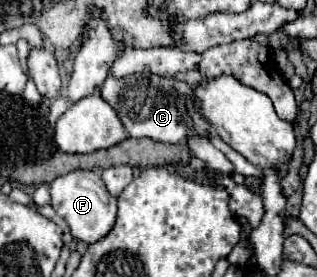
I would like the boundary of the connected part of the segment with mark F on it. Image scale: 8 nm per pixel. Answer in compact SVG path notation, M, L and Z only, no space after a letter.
M71 171L57 177L51 185L51 207L71 229L71 235L87 245L103 239L115 225L117 217L117 199L109 195L107 187L101 181L99 171Z

